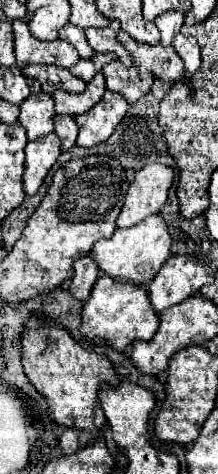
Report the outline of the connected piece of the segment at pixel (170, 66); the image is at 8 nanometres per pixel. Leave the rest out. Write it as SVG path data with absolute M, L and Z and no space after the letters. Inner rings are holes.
M123 30L117 32L117 40L125 46L125 50L129 50L135 60L135 66L139 66L141 72L151 72L155 78L171 84L185 76L185 66L173 46L141 44L129 38L129 34L125 34Z

